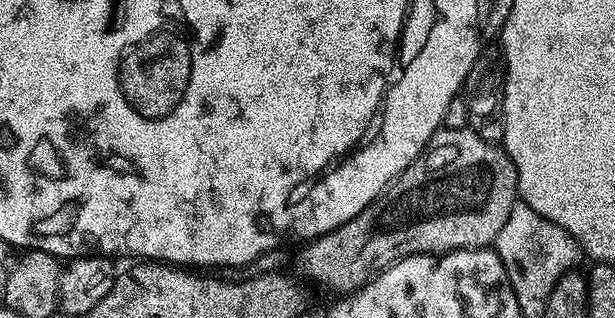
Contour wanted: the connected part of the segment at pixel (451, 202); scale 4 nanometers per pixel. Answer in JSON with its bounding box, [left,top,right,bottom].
[300,127,518,294]

